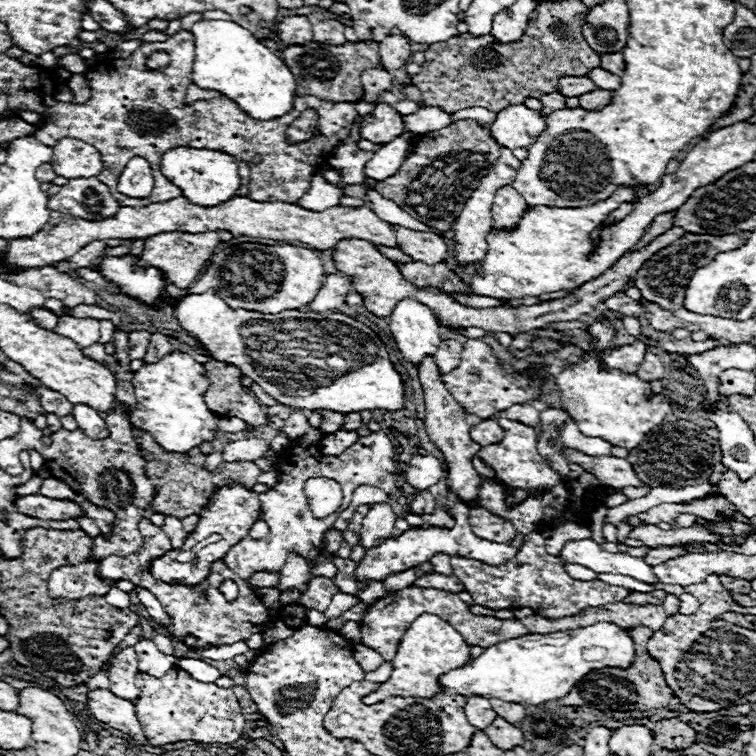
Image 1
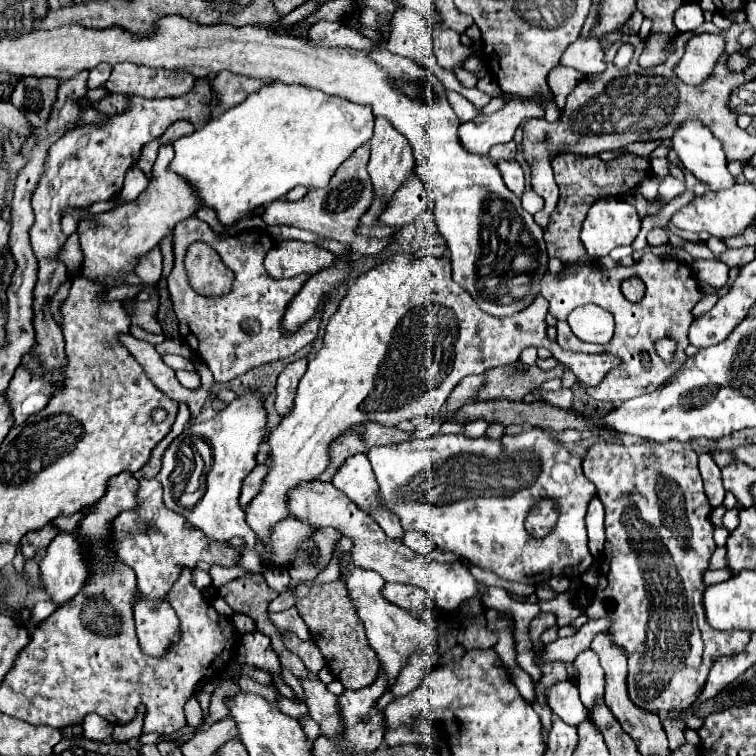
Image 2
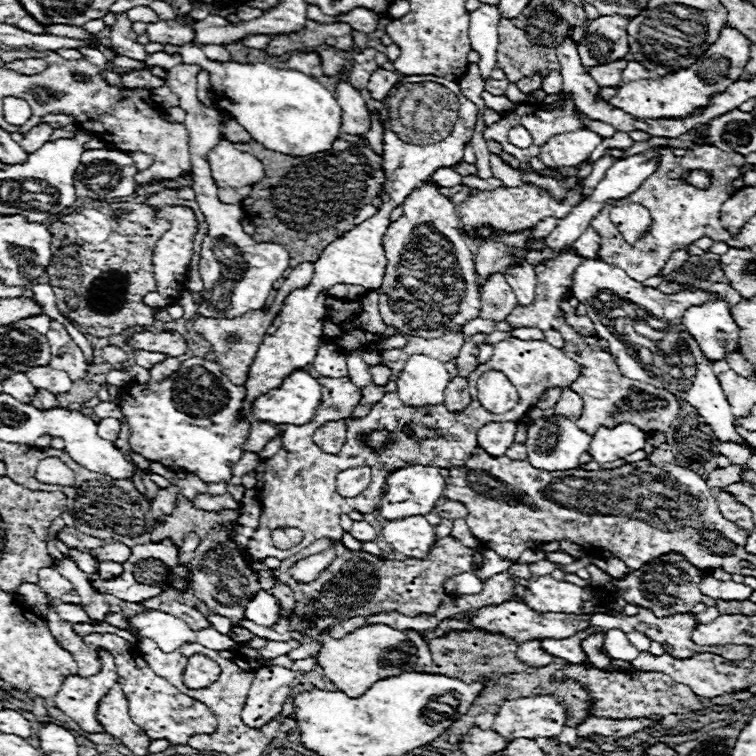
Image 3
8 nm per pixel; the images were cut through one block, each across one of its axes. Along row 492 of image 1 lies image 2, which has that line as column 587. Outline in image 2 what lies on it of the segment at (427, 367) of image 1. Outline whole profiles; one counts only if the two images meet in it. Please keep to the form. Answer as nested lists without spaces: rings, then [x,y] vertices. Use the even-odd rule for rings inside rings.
[[[596,442],[594,446],[590,446],[590,450],[588,450],[586,458],[584,458],[584,474],[598,488],[598,498],[602,500],[604,510],[606,510],[606,520],[604,520],[604,526],[606,526],[604,560],[600,564],[598,586],[596,586],[596,600],[588,608],[588,616],[592,620],[604,618],[604,616],[610,618],[610,628],[606,632],[608,632],[610,640],[614,640],[614,646],[622,648],[626,652],[626,656],[628,656],[628,678],[626,678],[626,684],[628,684],[630,700],[638,708],[648,710],[648,712],[656,712],[656,714],[660,714],[660,712],[672,712],[672,710],[678,710],[678,712],[680,710],[688,710],[696,702],[696,698],[700,696],[700,692],[702,692],[702,688],[706,684],[710,666],[720,656],[742,652],[744,646],[750,642],[750,636],[752,636],[752,630],[740,630],[740,628],[734,628],[734,630],[718,630],[718,628],[712,628],[706,622],[706,616],[702,616],[702,636],[700,636],[700,630],[696,626],[696,616],[694,614],[704,614],[702,596],[704,596],[706,584],[704,584],[702,574],[708,570],[710,556],[716,550],[716,544],[714,544],[714,538],[712,538],[714,526],[712,526],[712,520],[710,520],[712,506],[710,506],[710,502],[708,502],[708,498],[704,494],[702,478],[700,478],[700,472],[698,472],[698,454],[696,454],[696,450],[690,444],[678,444],[678,442],[668,442],[666,446],[662,446],[662,444],[660,446],[650,446],[650,444],[624,446],[624,444],[612,444],[612,442]]]

